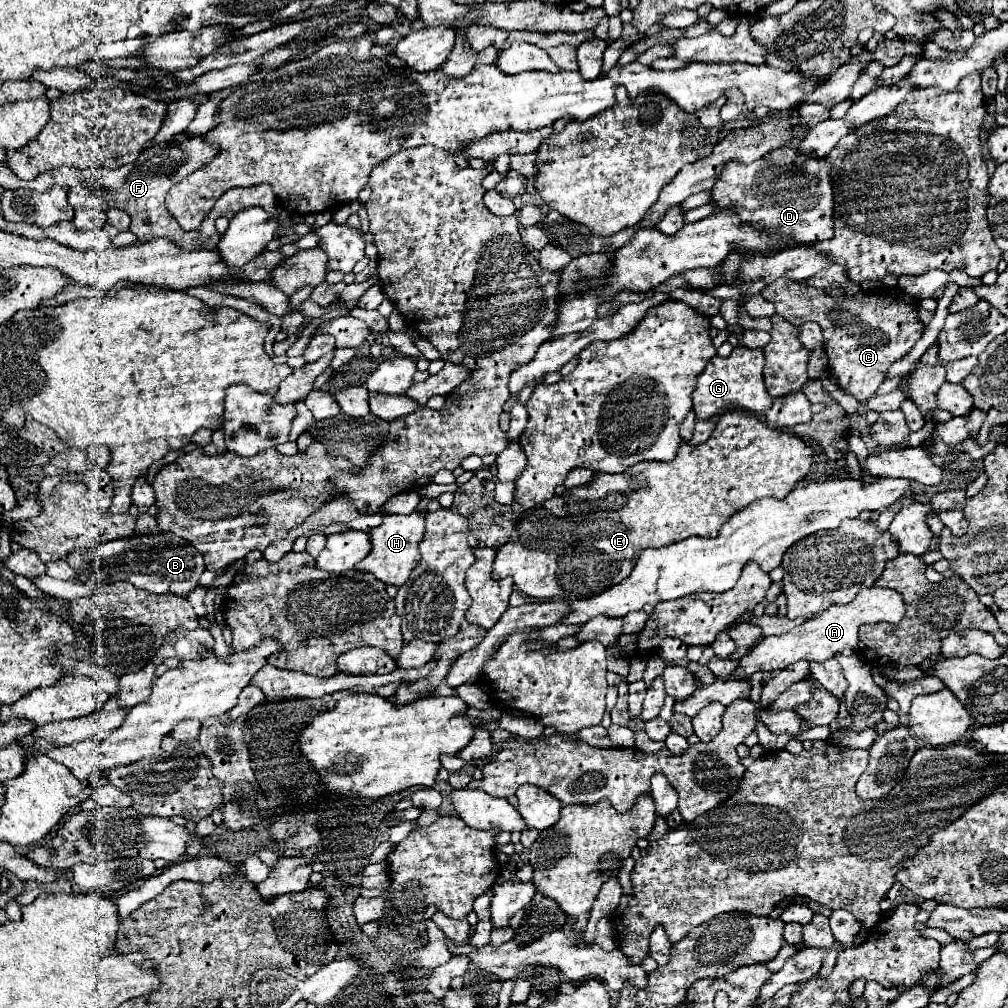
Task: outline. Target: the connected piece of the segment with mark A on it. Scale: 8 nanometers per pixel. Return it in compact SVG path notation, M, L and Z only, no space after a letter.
M869 587L863 589L853 603L849 605L833 605L829 607L829 611L823 611L821 615L805 621L803 625L783 633L783 635L771 635L771 637L763 637L759 639L757 645L751 647L751 651L739 661L739 669L737 673L731 675L731 679L751 679L751 675L759 669L763 671L781 671L791 663L797 663L799 659L805 661L827 661L831 659L835 653L843 653L843 655L855 655L855 637L857 637L857 629L863 623L899 623L905 615L905 603L903 597L887 587Z

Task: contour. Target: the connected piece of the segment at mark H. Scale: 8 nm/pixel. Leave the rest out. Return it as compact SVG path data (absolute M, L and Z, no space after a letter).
M413 511L411 515L385 515L383 523L369 531L373 549L371 553L357 565L357 569L373 573L379 581L385 585L397 585L401 587L407 579L409 573L417 567L421 553L419 553L419 543L425 533L425 513Z

